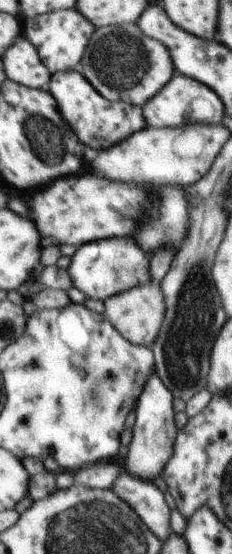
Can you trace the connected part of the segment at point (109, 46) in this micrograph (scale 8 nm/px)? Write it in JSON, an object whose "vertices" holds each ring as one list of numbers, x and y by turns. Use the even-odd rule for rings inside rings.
{"vertices":[[137,23,96,28,78,70,105,99,141,107,157,95,176,72,169,49,161,41,147,37]]}

